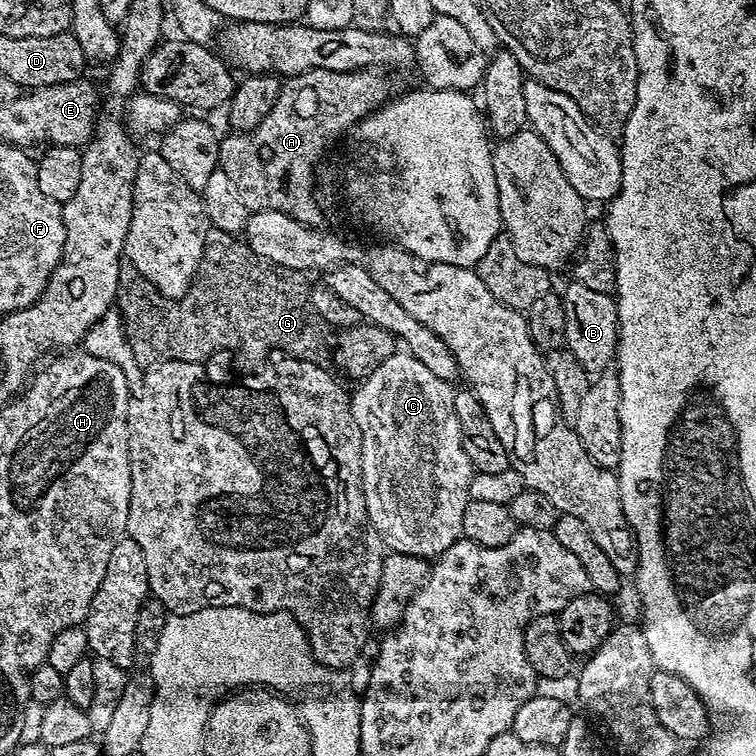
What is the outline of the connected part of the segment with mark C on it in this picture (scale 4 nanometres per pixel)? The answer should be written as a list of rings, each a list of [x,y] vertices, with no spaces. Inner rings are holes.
[[[400,350],[395,356],[386,358],[386,362],[357,387],[360,389],[351,393],[354,422],[358,422],[362,434],[366,508],[374,530],[378,530],[384,540],[385,549],[439,558],[464,535],[462,514],[466,514],[474,469],[464,449],[458,414],[454,410],[456,392],[452,387],[449,381],[438,378],[438,374],[430,374],[418,358]]]

